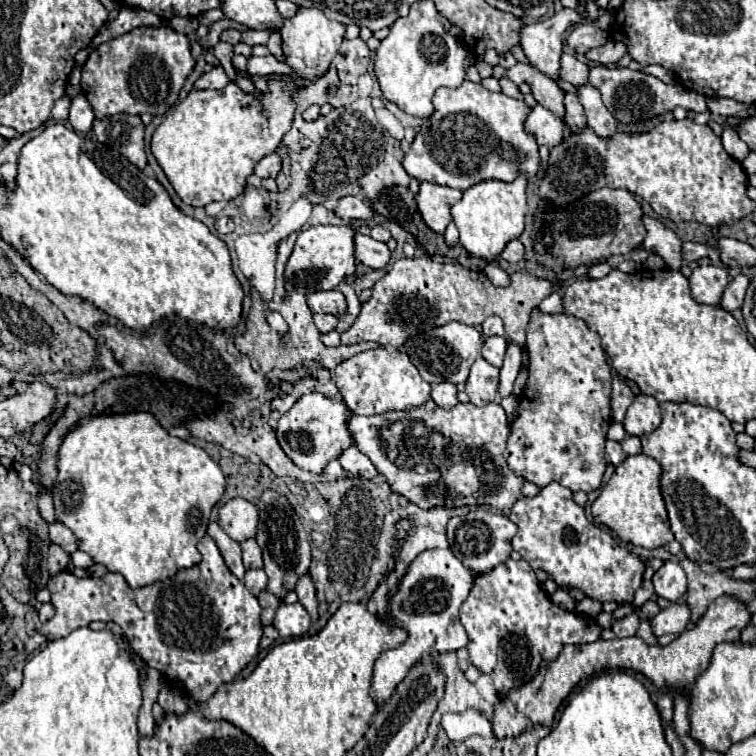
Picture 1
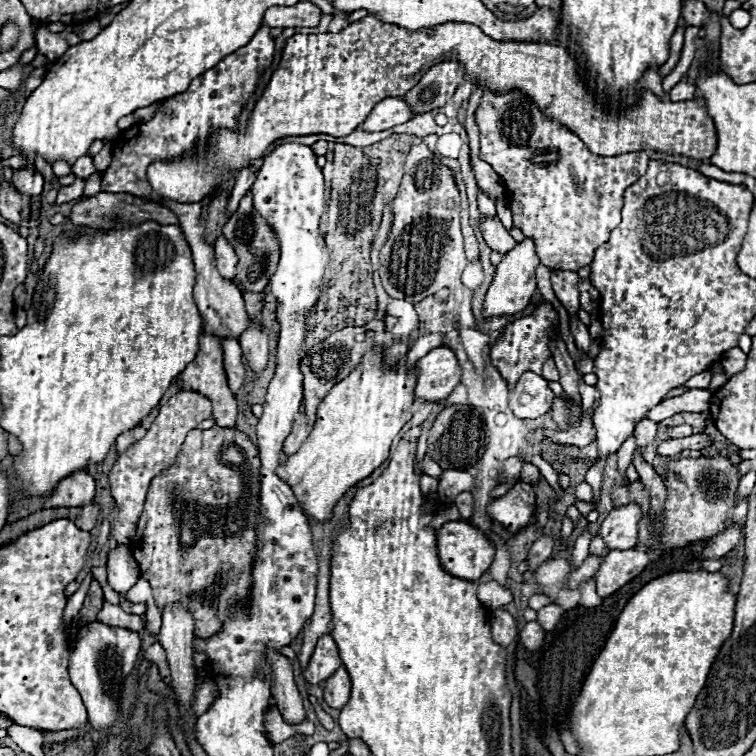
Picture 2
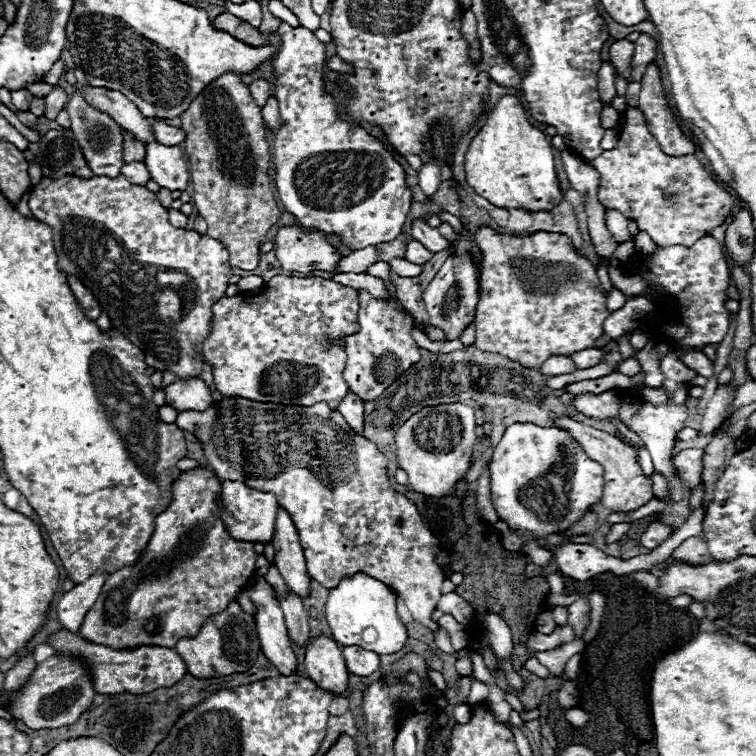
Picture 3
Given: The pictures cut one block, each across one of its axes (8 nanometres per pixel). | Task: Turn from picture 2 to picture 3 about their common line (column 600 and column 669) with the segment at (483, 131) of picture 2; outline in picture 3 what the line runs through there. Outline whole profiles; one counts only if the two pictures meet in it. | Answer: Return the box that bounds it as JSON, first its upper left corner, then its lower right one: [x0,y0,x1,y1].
[594,106,734,246]

